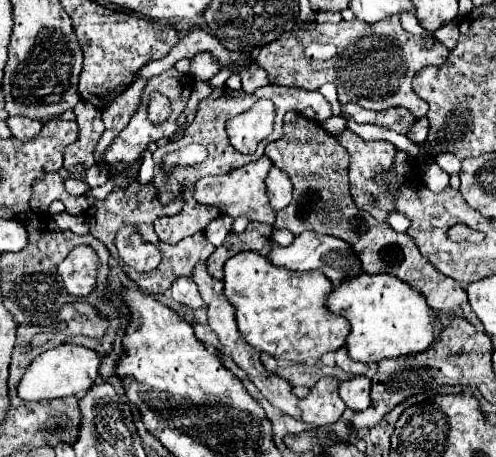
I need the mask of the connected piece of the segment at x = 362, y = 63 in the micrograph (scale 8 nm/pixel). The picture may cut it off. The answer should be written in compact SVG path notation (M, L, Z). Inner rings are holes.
M389 16L387 20L375 24L363 24L361 20L339 24L319 24L301 22L291 32L283 34L279 40L263 46L259 50L259 64L267 70L271 84L297 86L305 90L319 90L321 84L333 82L339 90L339 102L355 102L363 108L383 112L387 108L407 108L415 118L427 114L427 102L421 100L413 88L411 80L421 66L441 66L449 56L449 50L437 42L434 36L416 36L403 30L399 16ZM309 42L335 44L339 56L327 62L313 62L303 56Z

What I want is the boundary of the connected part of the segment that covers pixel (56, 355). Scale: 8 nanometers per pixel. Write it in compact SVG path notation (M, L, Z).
M59 344L43 354L39 354L25 374L21 376L21 382L17 386L19 398L23 400L51 400L61 396L83 396L95 382L99 368L99 356L85 348L85 346L73 346L73 344Z

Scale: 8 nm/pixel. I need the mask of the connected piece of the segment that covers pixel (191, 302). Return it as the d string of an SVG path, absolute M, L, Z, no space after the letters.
M193 278L175 280L175 284L171 288L171 296L179 304L185 304L185 306L191 306L191 308L201 308L203 306L203 298L199 296L197 284L193 282Z

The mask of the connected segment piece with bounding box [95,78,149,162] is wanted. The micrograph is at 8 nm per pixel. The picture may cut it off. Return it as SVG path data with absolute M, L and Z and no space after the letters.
M137 78L125 92L119 96L115 102L111 102L105 112L103 112L103 122L105 122L105 132L95 148L95 158L101 162L105 148L113 142L113 138L129 124L131 116L135 114L135 108L141 104L141 92L147 86L149 78Z

